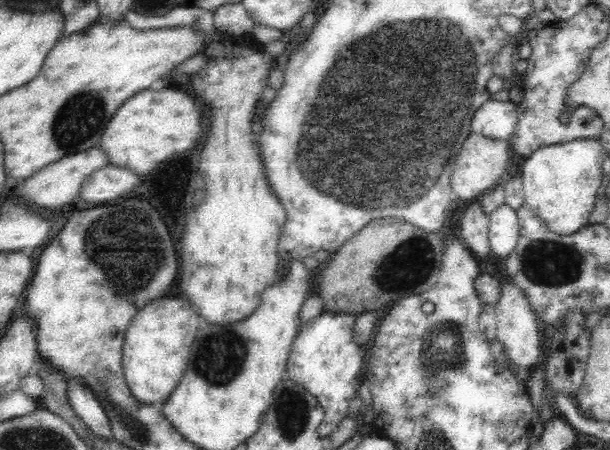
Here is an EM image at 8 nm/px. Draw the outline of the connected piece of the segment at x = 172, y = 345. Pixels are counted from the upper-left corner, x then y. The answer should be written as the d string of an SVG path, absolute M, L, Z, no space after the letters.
M163 296L147 302L132 318L123 344L122 364L128 387L139 403L161 407L173 396L175 386L186 373L185 364L191 342L197 336L197 324L201 326L203 322L190 302Z

